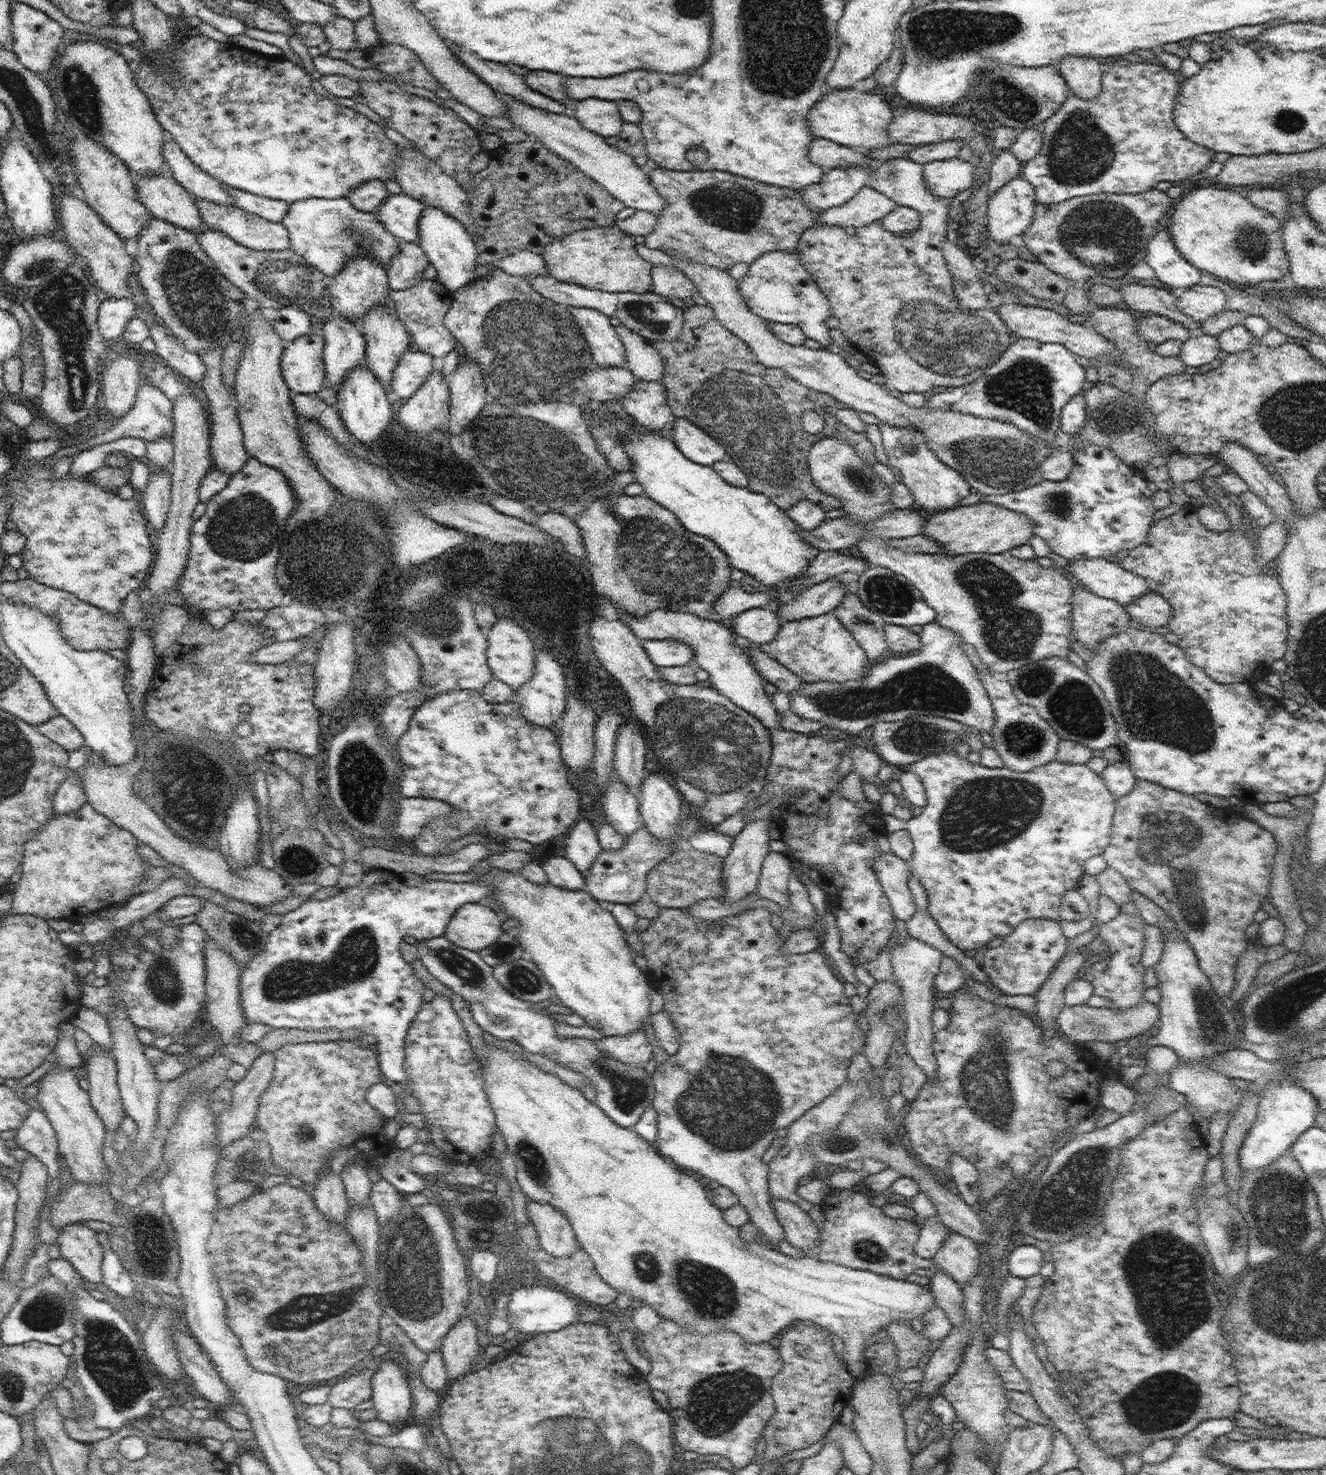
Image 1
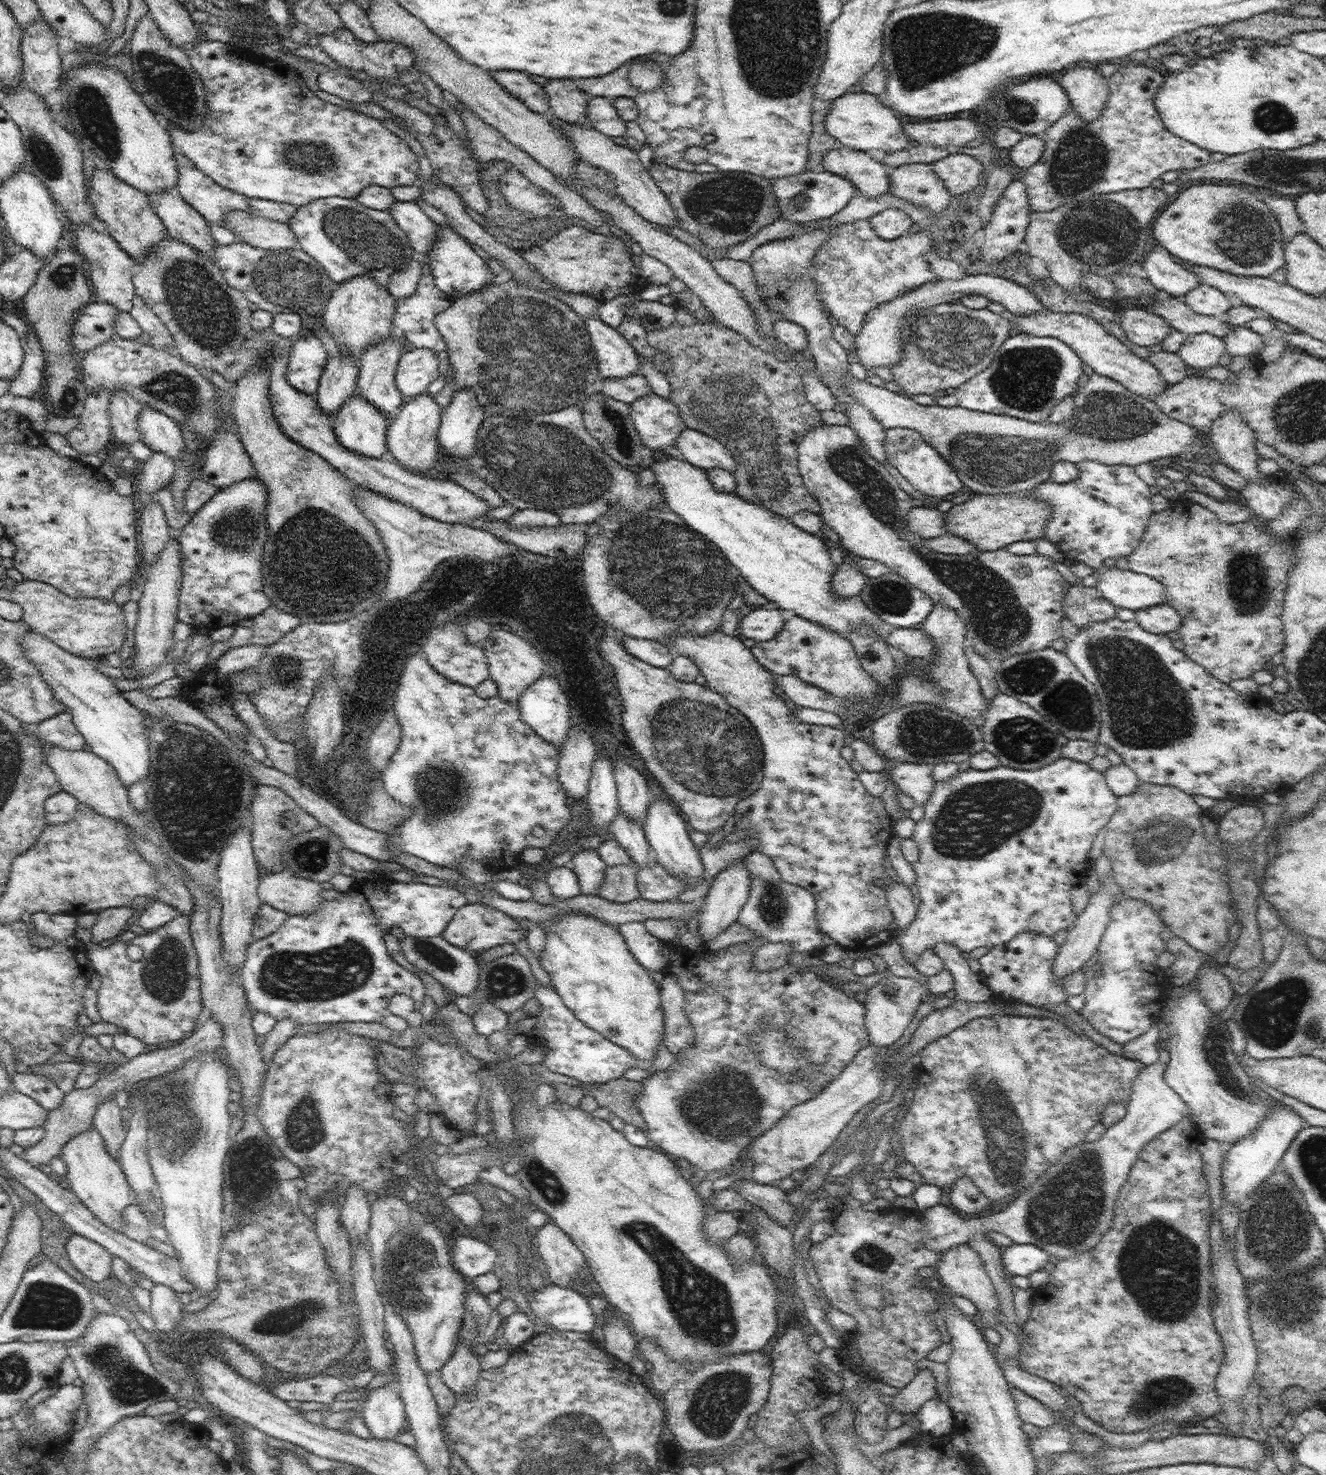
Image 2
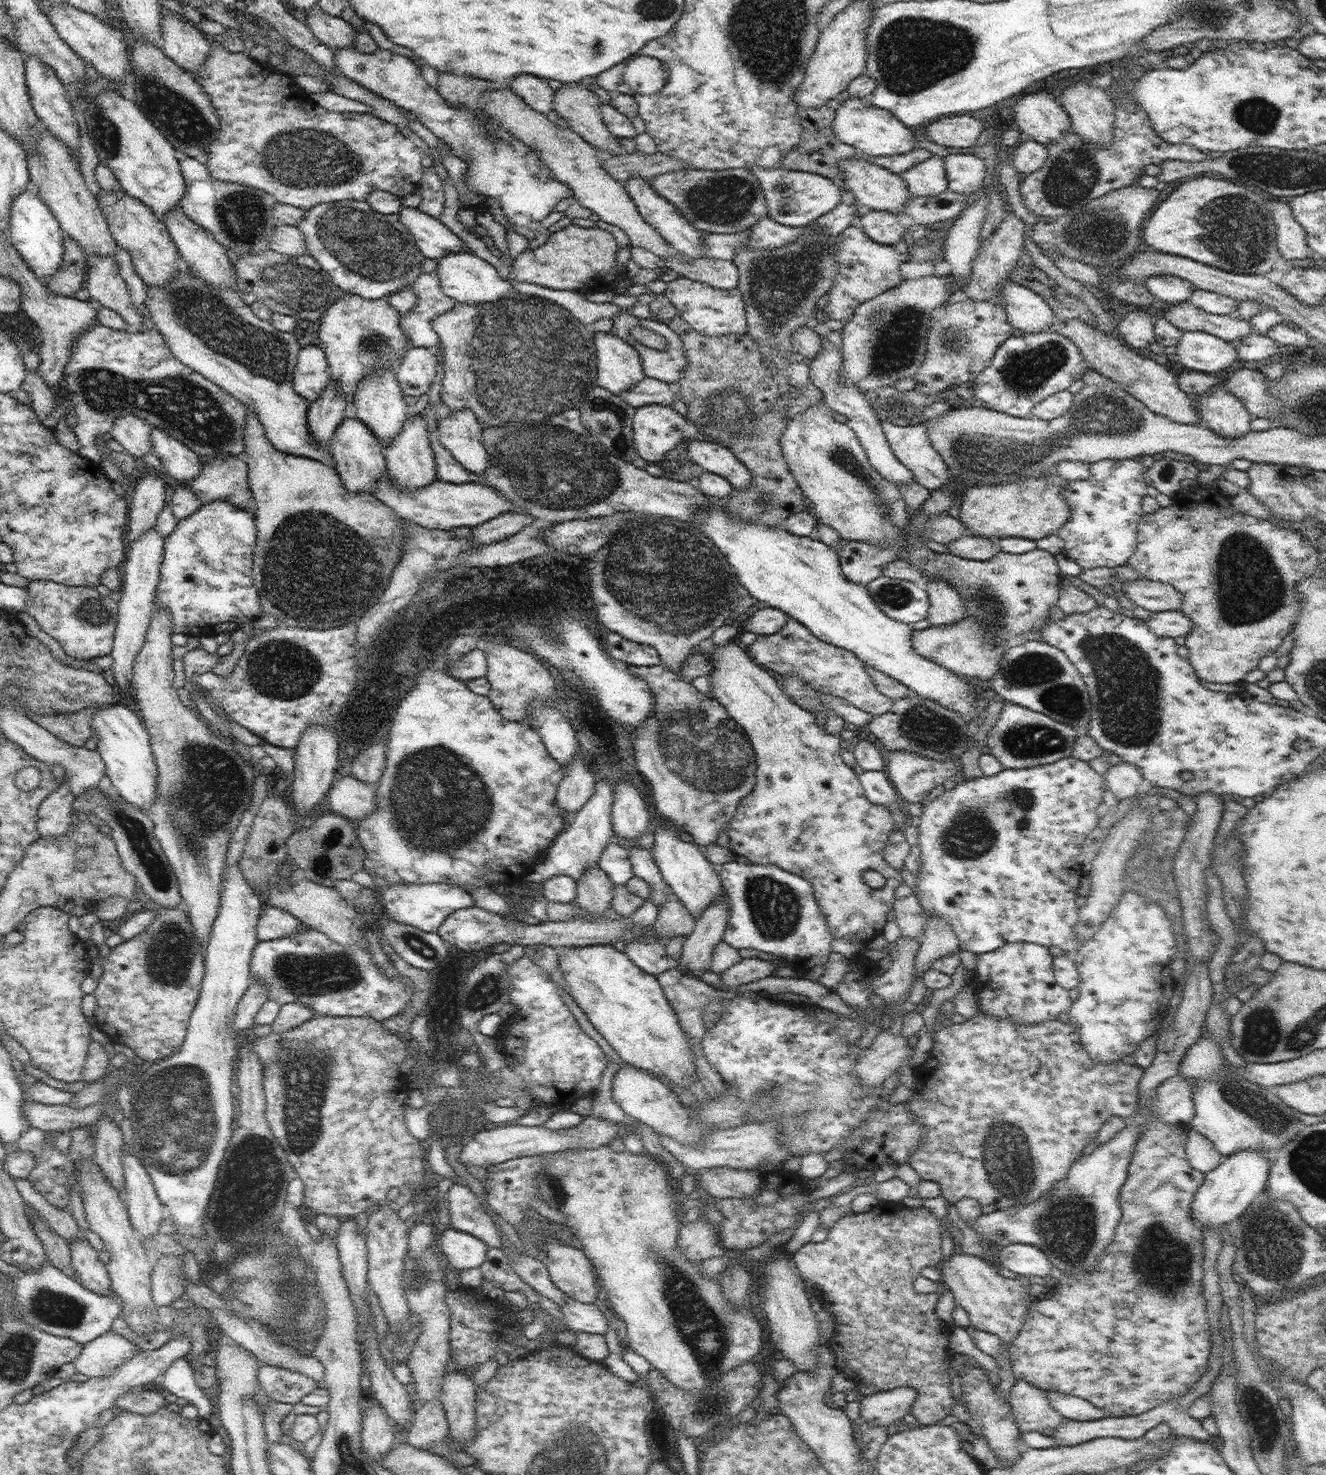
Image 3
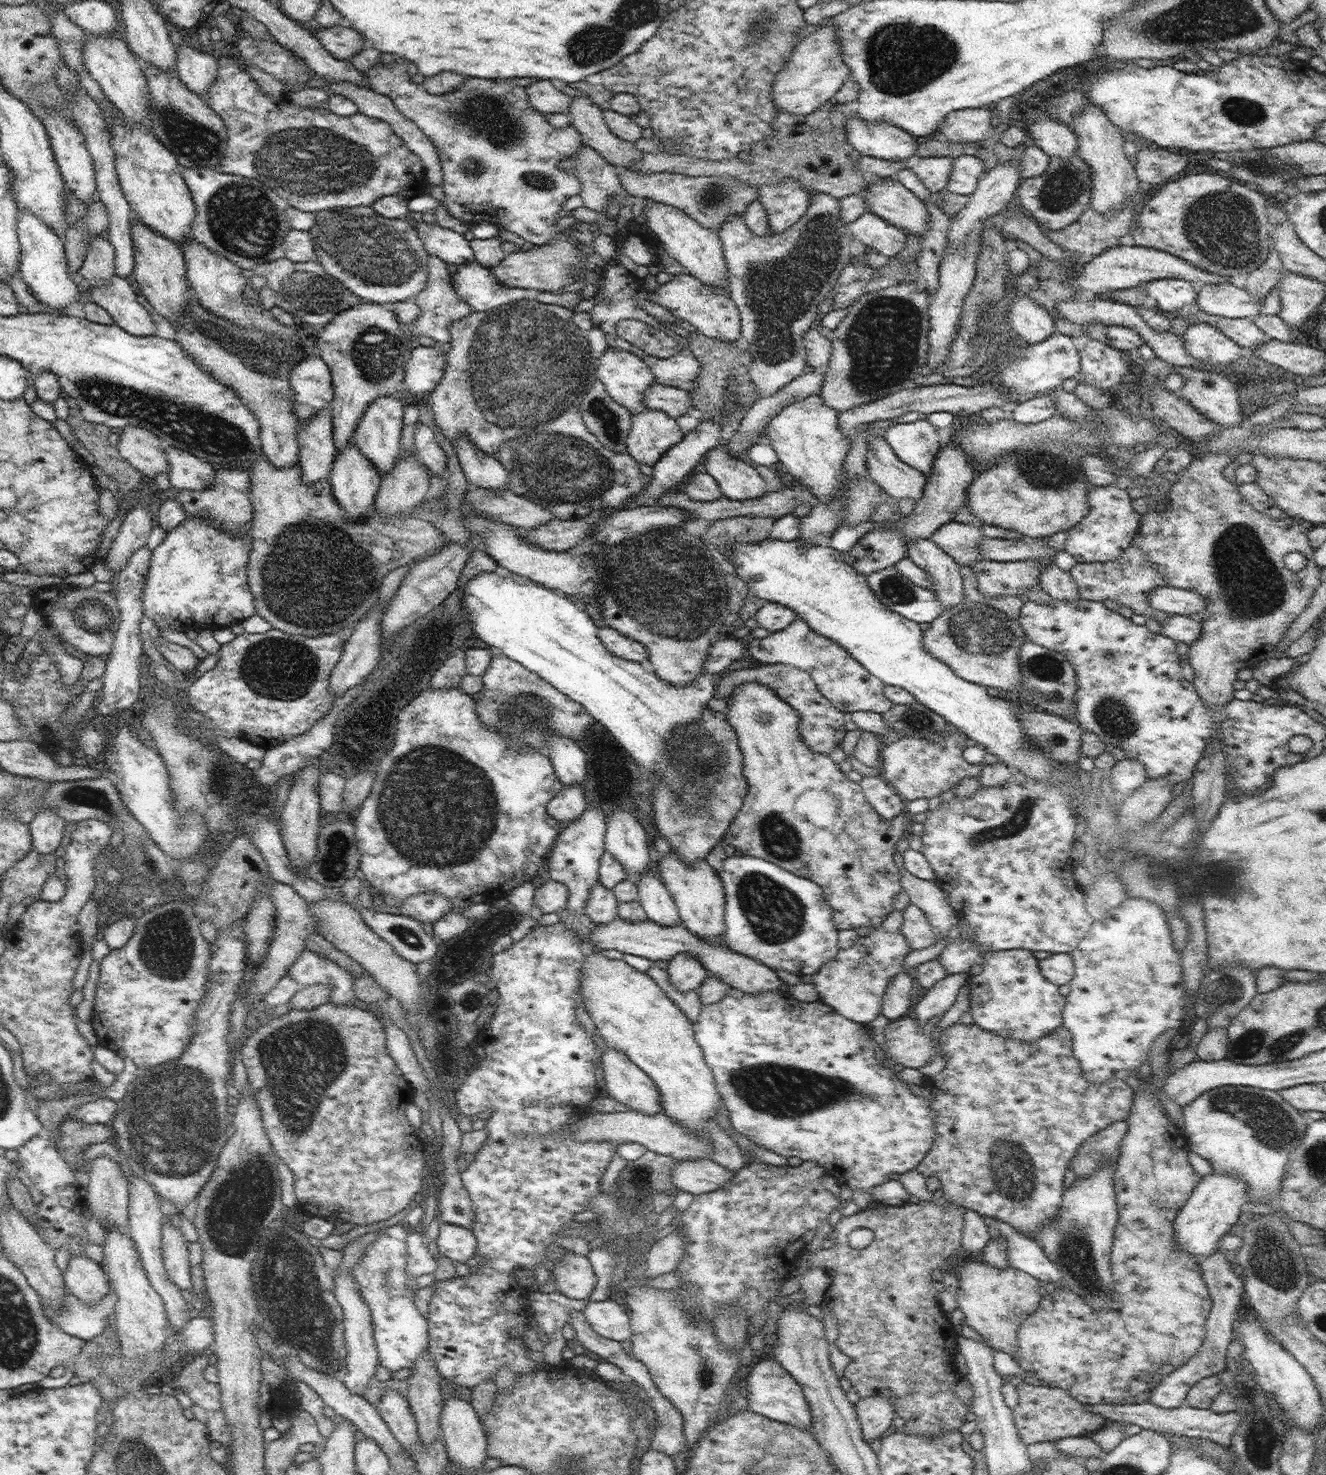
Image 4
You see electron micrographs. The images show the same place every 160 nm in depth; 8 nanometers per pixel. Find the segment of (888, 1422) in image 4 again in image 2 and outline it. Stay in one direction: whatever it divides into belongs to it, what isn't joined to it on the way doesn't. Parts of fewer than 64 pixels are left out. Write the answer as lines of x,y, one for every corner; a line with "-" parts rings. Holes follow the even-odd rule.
930,1368
920,1369
917,1376
905,1388
899,1390
900,1393
888,1406
908,1417
920,1409
927,1400
939,1396
936,1382
935,1374

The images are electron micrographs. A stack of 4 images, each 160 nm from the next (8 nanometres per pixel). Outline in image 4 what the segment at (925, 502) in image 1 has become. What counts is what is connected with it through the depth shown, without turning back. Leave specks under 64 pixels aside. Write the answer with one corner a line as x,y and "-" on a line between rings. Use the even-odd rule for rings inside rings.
926,419
910,424
894,424
885,432
885,439
906,464
928,476
933,469
936,455
941,449
937,429

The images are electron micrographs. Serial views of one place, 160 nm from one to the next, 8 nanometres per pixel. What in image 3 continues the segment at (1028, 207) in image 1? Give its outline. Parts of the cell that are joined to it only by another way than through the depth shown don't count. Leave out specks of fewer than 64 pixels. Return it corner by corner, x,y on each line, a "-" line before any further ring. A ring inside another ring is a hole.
1012,211
1006,214
1004,221
996,227
996,232
992,236
982,240
976,258
973,258
970,280
963,290
969,299
973,299
975,302
990,300
998,294
1006,280
1009,279
1012,269
1016,266
1018,256
1024,248
1024,230
1026,230
1024,220
1020,220

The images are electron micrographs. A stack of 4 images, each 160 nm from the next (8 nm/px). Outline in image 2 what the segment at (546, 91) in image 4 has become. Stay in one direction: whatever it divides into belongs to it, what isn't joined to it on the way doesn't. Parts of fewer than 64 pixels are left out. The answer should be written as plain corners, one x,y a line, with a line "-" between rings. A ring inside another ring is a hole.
498,70
492,72
496,79
510,94
519,98
530,110
538,113
549,114
548,94
544,87
530,79
524,72
510,72

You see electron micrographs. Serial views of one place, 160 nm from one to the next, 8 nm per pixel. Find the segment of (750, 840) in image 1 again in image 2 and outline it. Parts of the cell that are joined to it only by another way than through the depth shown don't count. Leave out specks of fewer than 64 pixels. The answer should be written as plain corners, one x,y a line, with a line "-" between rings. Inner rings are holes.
740,859
728,865
722,872
715,876
715,881
712,882
708,889
703,906
699,908
696,918
699,920
700,926
697,929
700,937
704,940
704,944
712,938
716,938
718,934
724,932
730,924
737,922
740,910
746,905
751,889
751,872
746,868
745,860

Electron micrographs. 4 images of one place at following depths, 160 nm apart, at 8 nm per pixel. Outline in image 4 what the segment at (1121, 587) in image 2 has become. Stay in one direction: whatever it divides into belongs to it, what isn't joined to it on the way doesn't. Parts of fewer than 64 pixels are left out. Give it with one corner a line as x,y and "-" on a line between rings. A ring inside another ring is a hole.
1164,585
1151,590
1148,595
1151,605
1168,615
1180,614
1197,617
1206,608
1204,597
1198,592

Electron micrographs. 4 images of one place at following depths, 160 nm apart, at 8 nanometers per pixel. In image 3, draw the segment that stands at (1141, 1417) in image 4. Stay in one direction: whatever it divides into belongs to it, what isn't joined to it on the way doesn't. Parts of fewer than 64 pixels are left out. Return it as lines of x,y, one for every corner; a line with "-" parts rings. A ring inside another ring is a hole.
1046,1389
1050,1404
1066,1419
1075,1421
1096,1420
1109,1416
1105,1410
1094,1406
1085,1398

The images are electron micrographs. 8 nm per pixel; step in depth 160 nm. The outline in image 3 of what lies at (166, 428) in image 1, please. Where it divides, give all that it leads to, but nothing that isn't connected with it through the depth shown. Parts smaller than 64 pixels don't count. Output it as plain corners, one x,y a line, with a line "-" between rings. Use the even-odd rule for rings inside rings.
164,429
151,430
152,450
161,460
162,470
180,482
192,481
200,474
203,460
182,441
171,437

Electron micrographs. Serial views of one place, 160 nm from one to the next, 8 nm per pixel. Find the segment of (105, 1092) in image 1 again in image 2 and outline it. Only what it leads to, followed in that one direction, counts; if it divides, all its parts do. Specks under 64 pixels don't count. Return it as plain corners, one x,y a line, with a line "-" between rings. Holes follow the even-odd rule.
114,1098
98,1104
93,1117
93,1128
102,1136
104,1148
116,1162
119,1162
119,1154
126,1135
121,1111

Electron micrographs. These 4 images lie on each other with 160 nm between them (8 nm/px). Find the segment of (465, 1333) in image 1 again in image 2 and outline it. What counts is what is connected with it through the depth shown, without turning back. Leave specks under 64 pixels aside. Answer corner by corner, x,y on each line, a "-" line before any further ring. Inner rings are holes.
459,1342
450,1360
439,1370
442,1382
455,1392
456,1397
474,1390
480,1371
481,1357
475,1347

